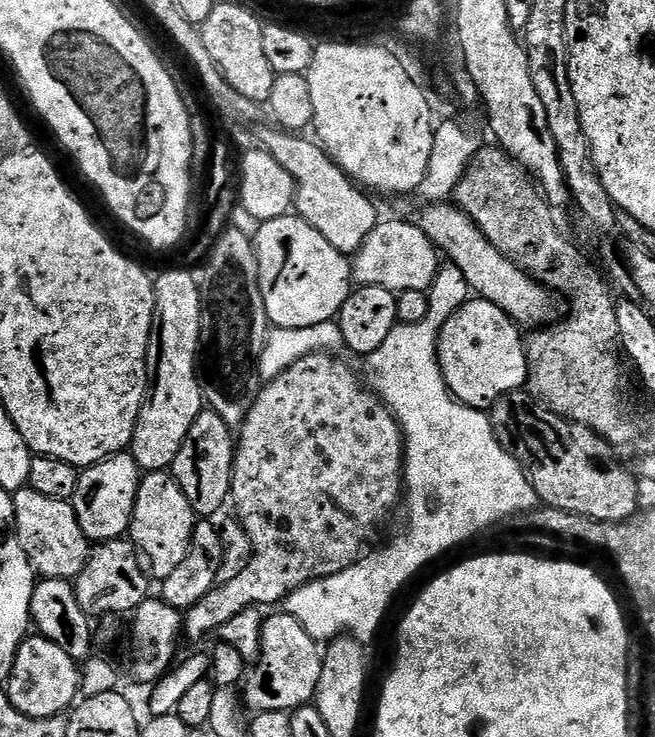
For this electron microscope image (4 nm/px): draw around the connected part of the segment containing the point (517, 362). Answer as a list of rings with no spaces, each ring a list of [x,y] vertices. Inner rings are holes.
[[[470,298],[438,328],[438,362],[453,396],[466,406],[491,409],[504,396],[521,391],[528,383],[528,349],[515,320],[494,302]]]

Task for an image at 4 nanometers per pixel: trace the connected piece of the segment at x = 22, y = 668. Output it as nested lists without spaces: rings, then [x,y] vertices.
[[[29,635],[16,651],[12,673],[8,675],[6,691],[8,701],[19,712],[32,720],[45,720],[51,716],[67,713],[77,703],[80,691],[81,669],[66,650],[54,646],[46,637]]]

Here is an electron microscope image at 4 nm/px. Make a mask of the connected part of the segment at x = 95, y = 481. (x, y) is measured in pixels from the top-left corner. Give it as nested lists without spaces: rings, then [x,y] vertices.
[[[128,450],[119,452],[117,456],[107,456],[102,462],[81,471],[78,490],[70,503],[78,514],[78,526],[82,526],[89,542],[119,540],[131,529],[141,475]]]

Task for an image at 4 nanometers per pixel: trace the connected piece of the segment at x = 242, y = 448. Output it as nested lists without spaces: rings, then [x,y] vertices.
[[[315,352],[298,362],[294,366],[287,368],[281,376],[267,381],[261,387],[258,398],[246,414],[244,423],[238,429],[238,439],[235,441],[236,461],[232,467],[232,495],[231,503],[236,503],[235,519],[239,520],[241,526],[250,534],[252,543],[252,561],[234,582],[225,584],[217,583],[215,588],[206,594],[196,605],[187,609],[182,616],[182,632],[185,637],[192,640],[200,640],[203,636],[219,633],[220,627],[230,618],[242,614],[247,608],[265,606],[264,604],[276,604],[284,602],[292,592],[302,586],[306,586],[312,580],[324,579],[330,575],[336,575],[340,571],[346,570],[353,563],[359,560],[362,553],[369,547],[368,539],[376,532],[376,527],[391,514],[396,508],[396,503],[402,500],[402,481],[404,479],[404,443],[406,437],[400,430],[400,424],[396,421],[379,396],[372,391],[371,387],[363,379],[356,377],[356,372],[348,364],[336,360],[335,355],[327,352]]]

